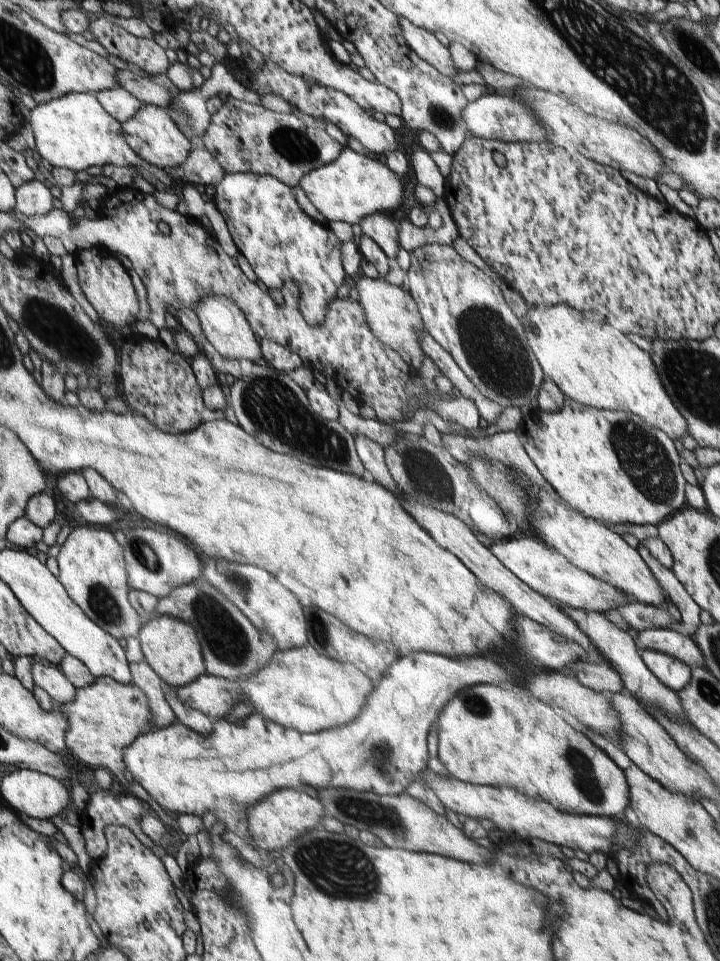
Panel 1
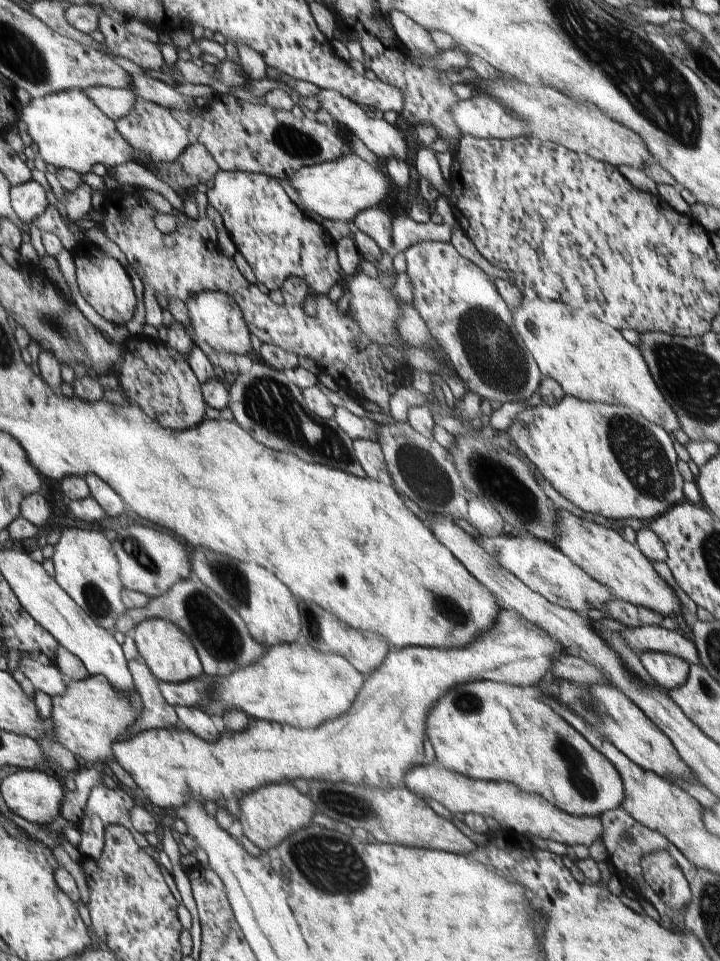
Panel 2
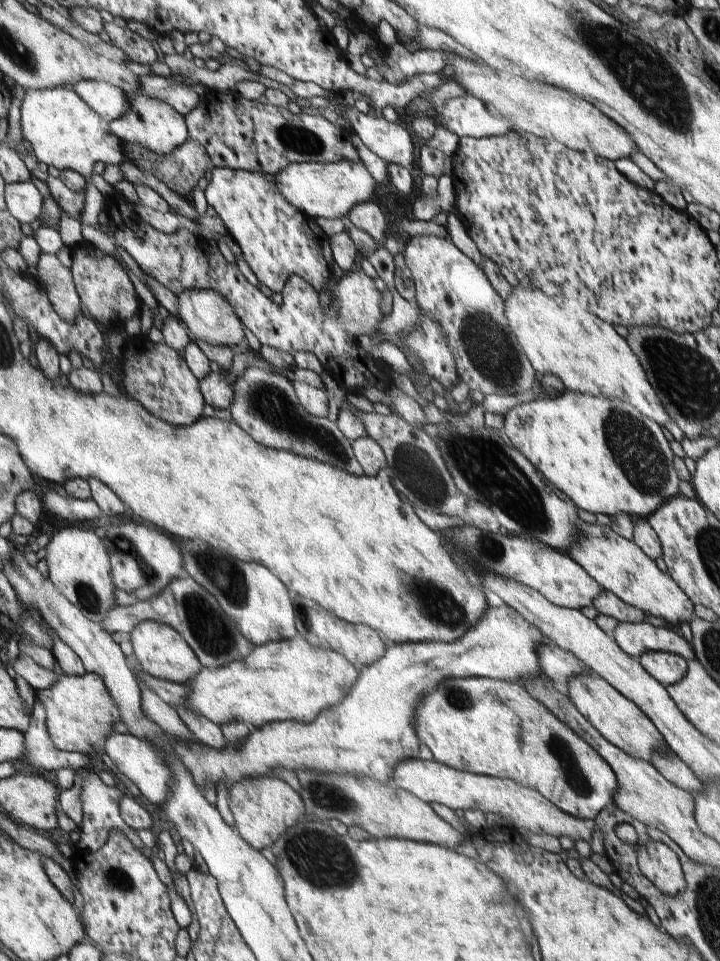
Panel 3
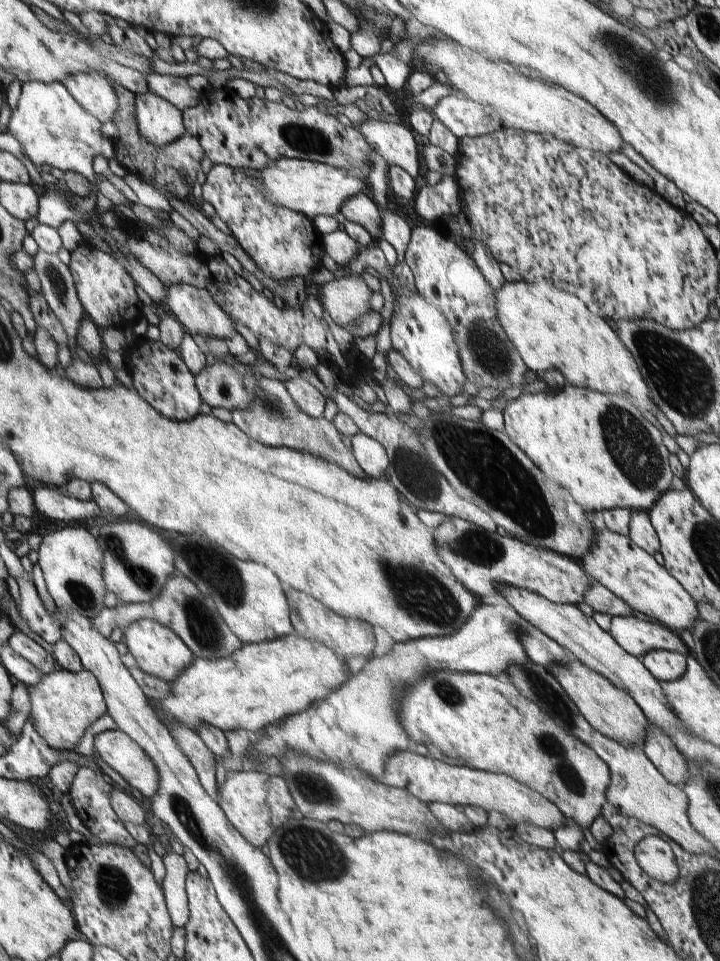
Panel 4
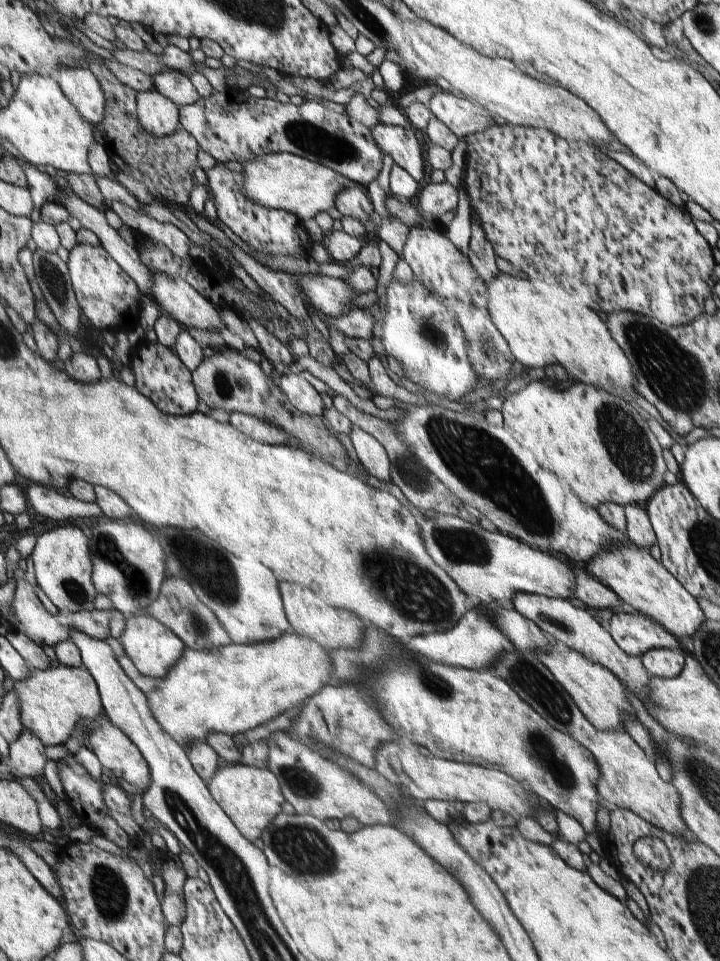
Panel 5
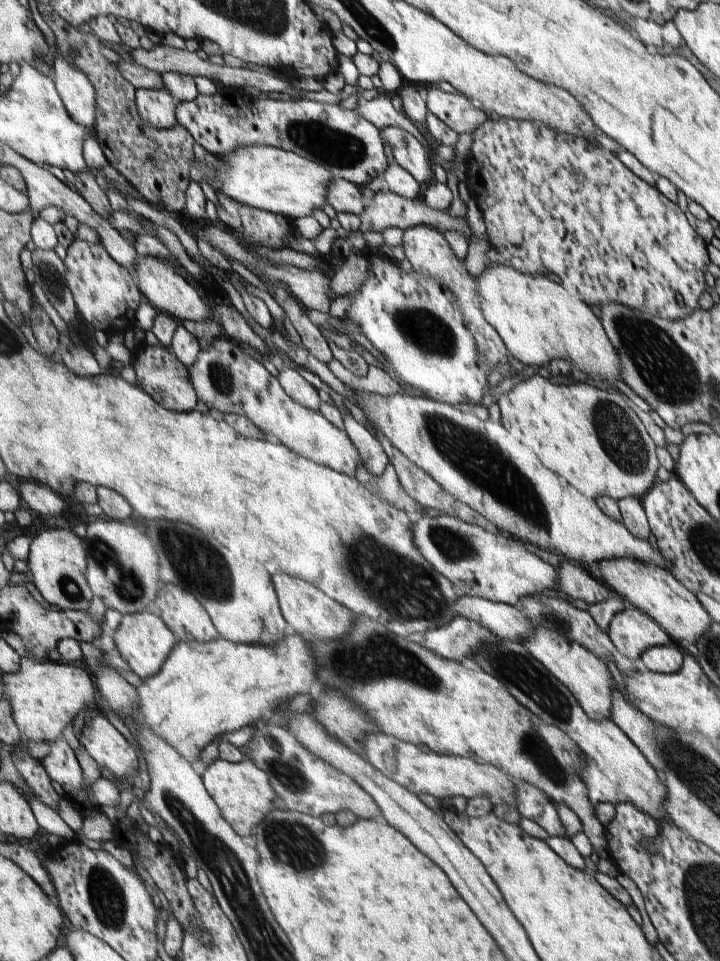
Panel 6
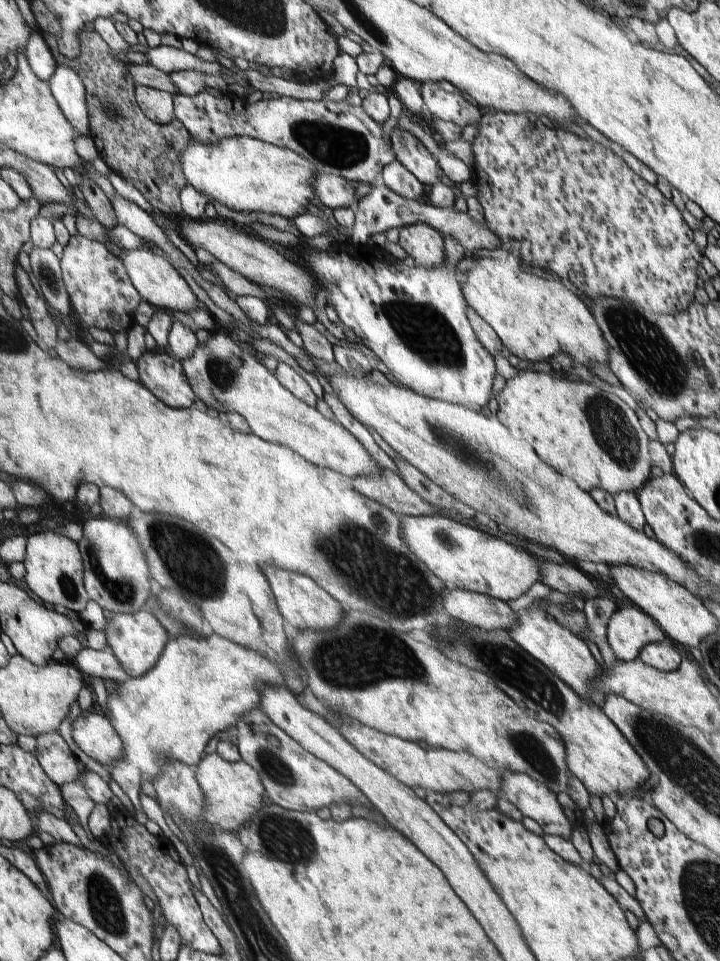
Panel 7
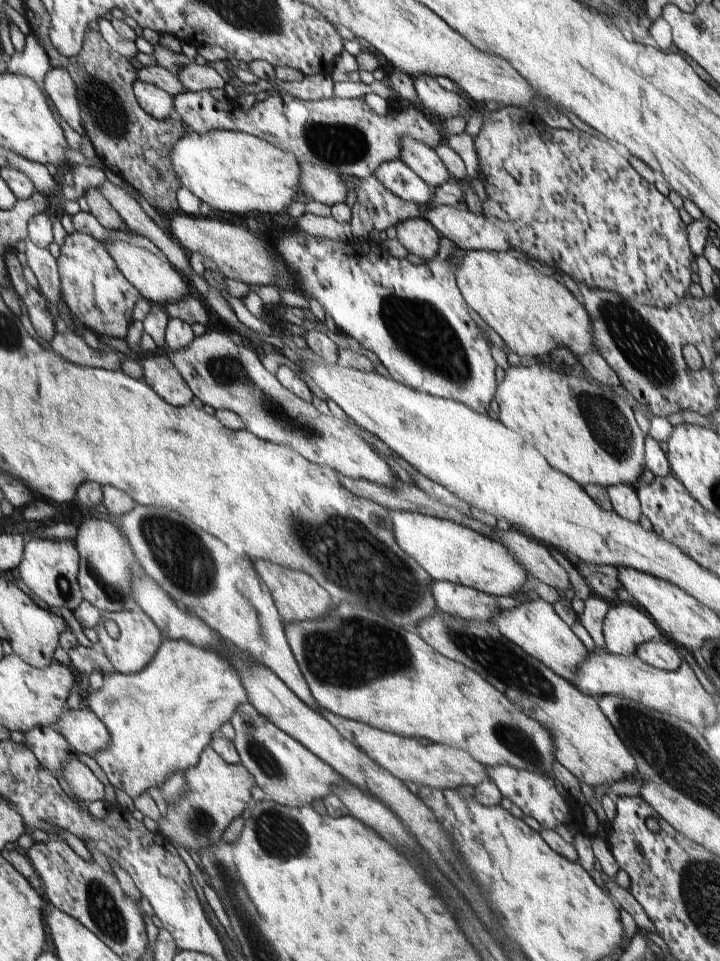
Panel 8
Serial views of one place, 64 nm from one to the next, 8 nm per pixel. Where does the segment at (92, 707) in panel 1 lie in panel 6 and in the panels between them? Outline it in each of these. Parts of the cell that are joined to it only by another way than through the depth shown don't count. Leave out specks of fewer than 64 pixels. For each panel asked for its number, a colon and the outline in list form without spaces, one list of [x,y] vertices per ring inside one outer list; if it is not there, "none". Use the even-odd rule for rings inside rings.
2: [[[87,676],[81,680],[65,680],[65,690],[61,694],[49,696],[49,722],[51,722],[51,736],[53,740],[67,752],[75,754],[81,762],[105,762],[111,758],[111,744],[113,740],[125,738],[125,728],[139,718],[141,712],[141,698],[133,694],[131,698],[113,692],[109,680],[103,676]]]
3: [[[57,672],[57,678],[49,688],[35,692],[35,704],[43,706],[47,736],[55,748],[63,752],[87,754],[87,750],[95,748],[101,754],[101,746],[111,734],[109,724],[119,720],[117,706],[113,704],[101,676],[87,672],[83,676],[65,676]]]
4: [[[55,668],[55,672],[41,674],[35,686],[25,686],[29,694],[29,720],[35,726],[35,732],[51,746],[55,752],[63,752],[73,746],[73,742],[83,734],[83,730],[107,712],[107,704],[99,686],[99,680],[93,672],[67,672]]]
5: [[[51,664],[47,670],[31,668],[25,680],[13,682],[13,690],[19,698],[19,716],[23,732],[33,734],[43,746],[61,746],[65,742],[79,718],[95,718],[103,714],[103,704],[99,688],[95,688],[95,678],[83,666],[67,668],[61,664]]]
6: [[[19,658],[17,672],[1,674],[1,686],[3,686],[1,700],[7,700],[11,708],[11,718],[21,734],[21,740],[53,742],[61,734],[61,728],[81,708],[99,704],[87,672],[79,666],[65,662],[45,660],[43,664],[37,664],[29,658]]]

